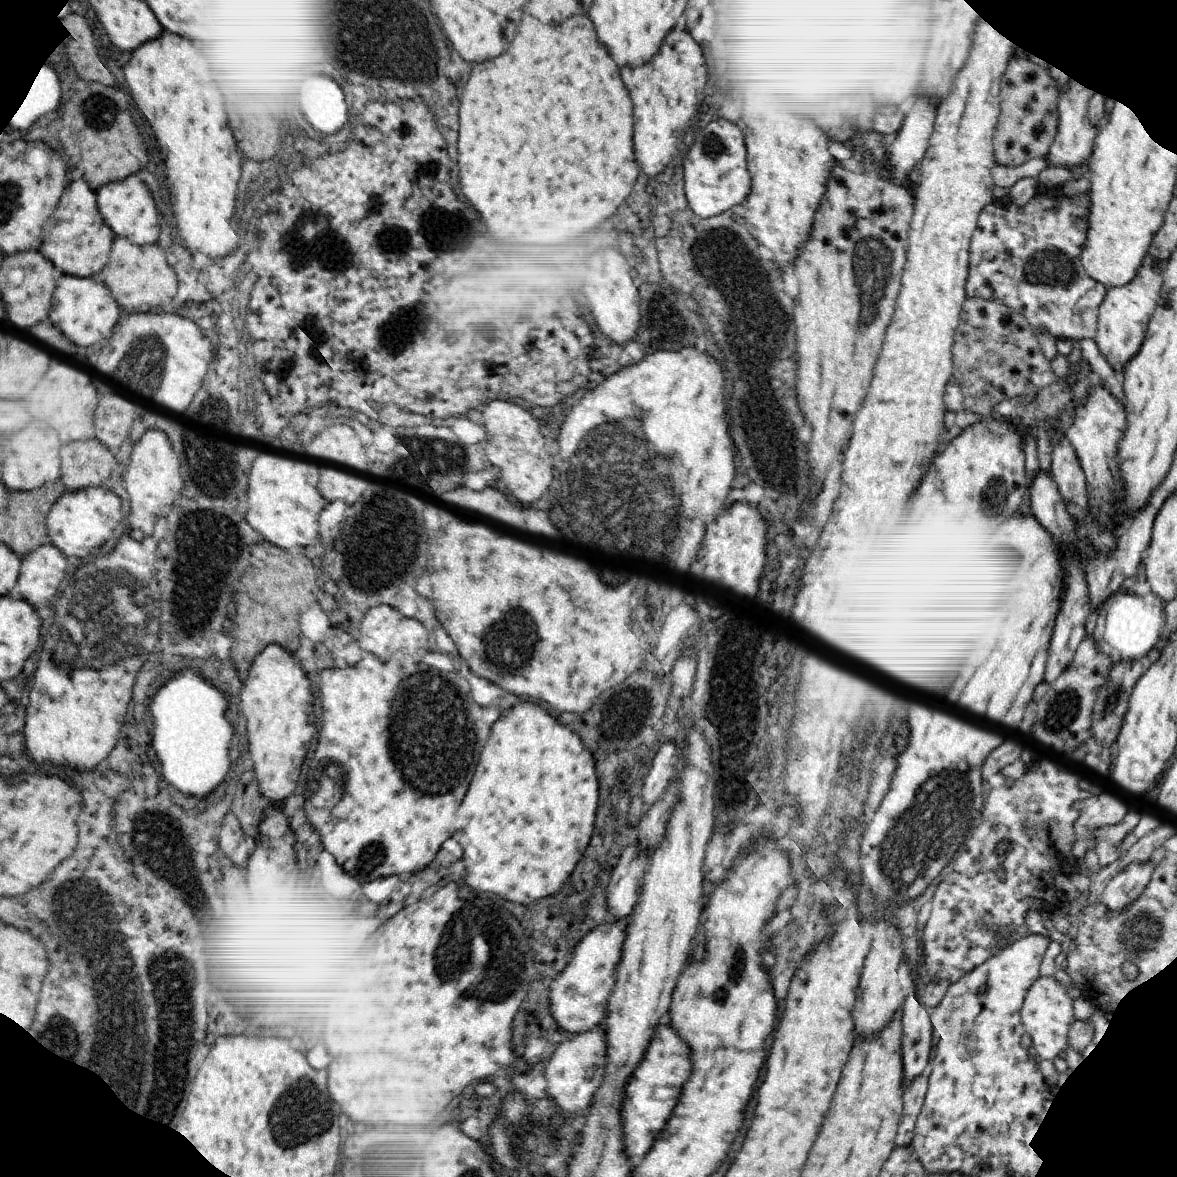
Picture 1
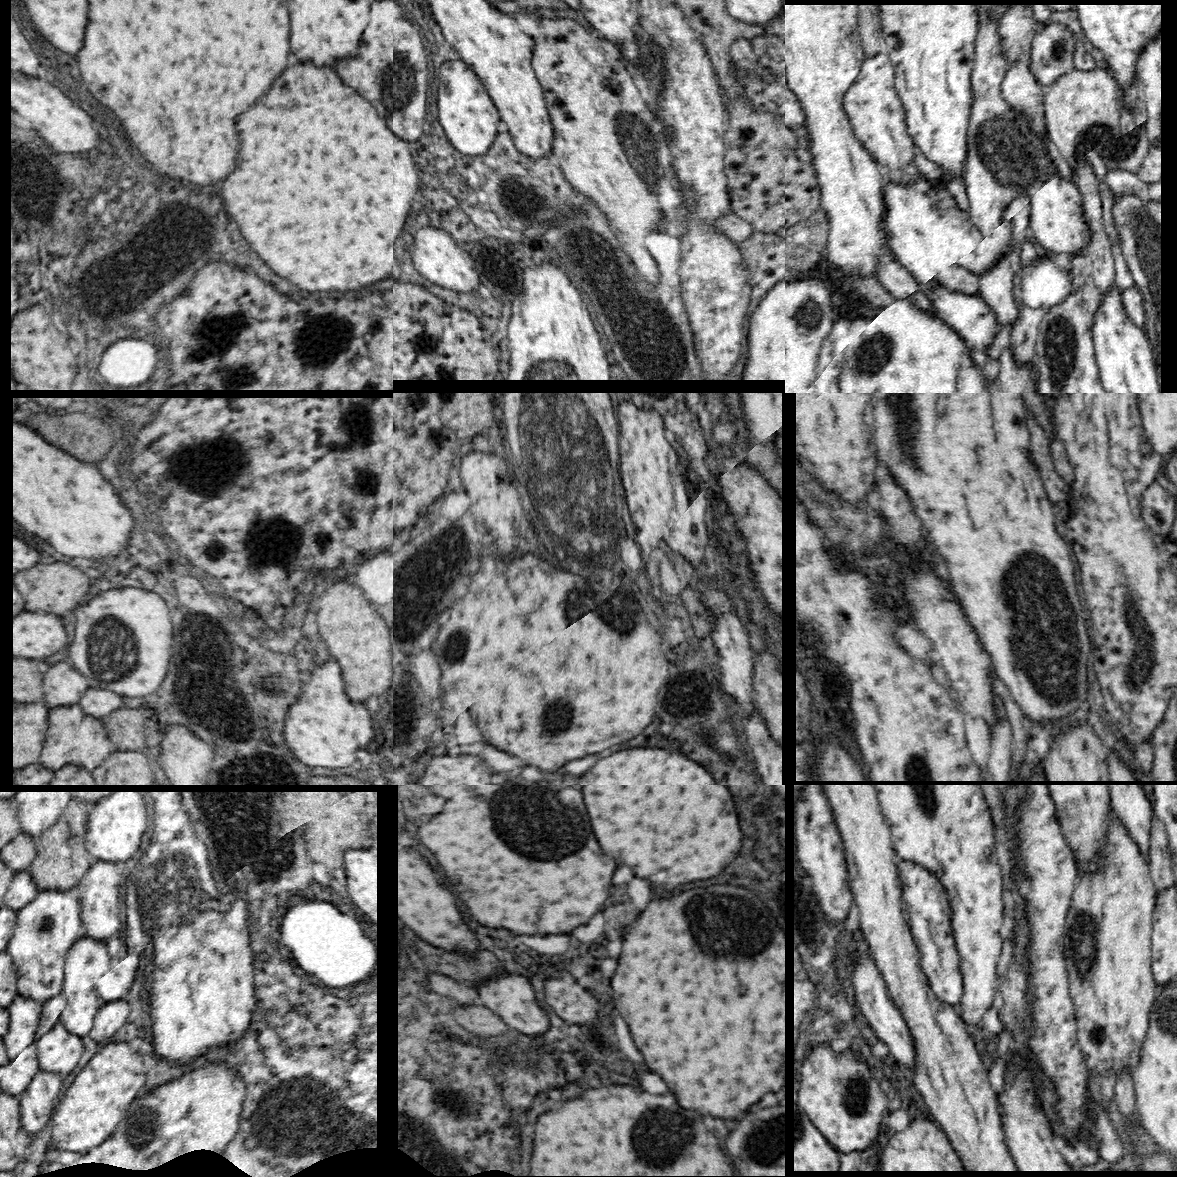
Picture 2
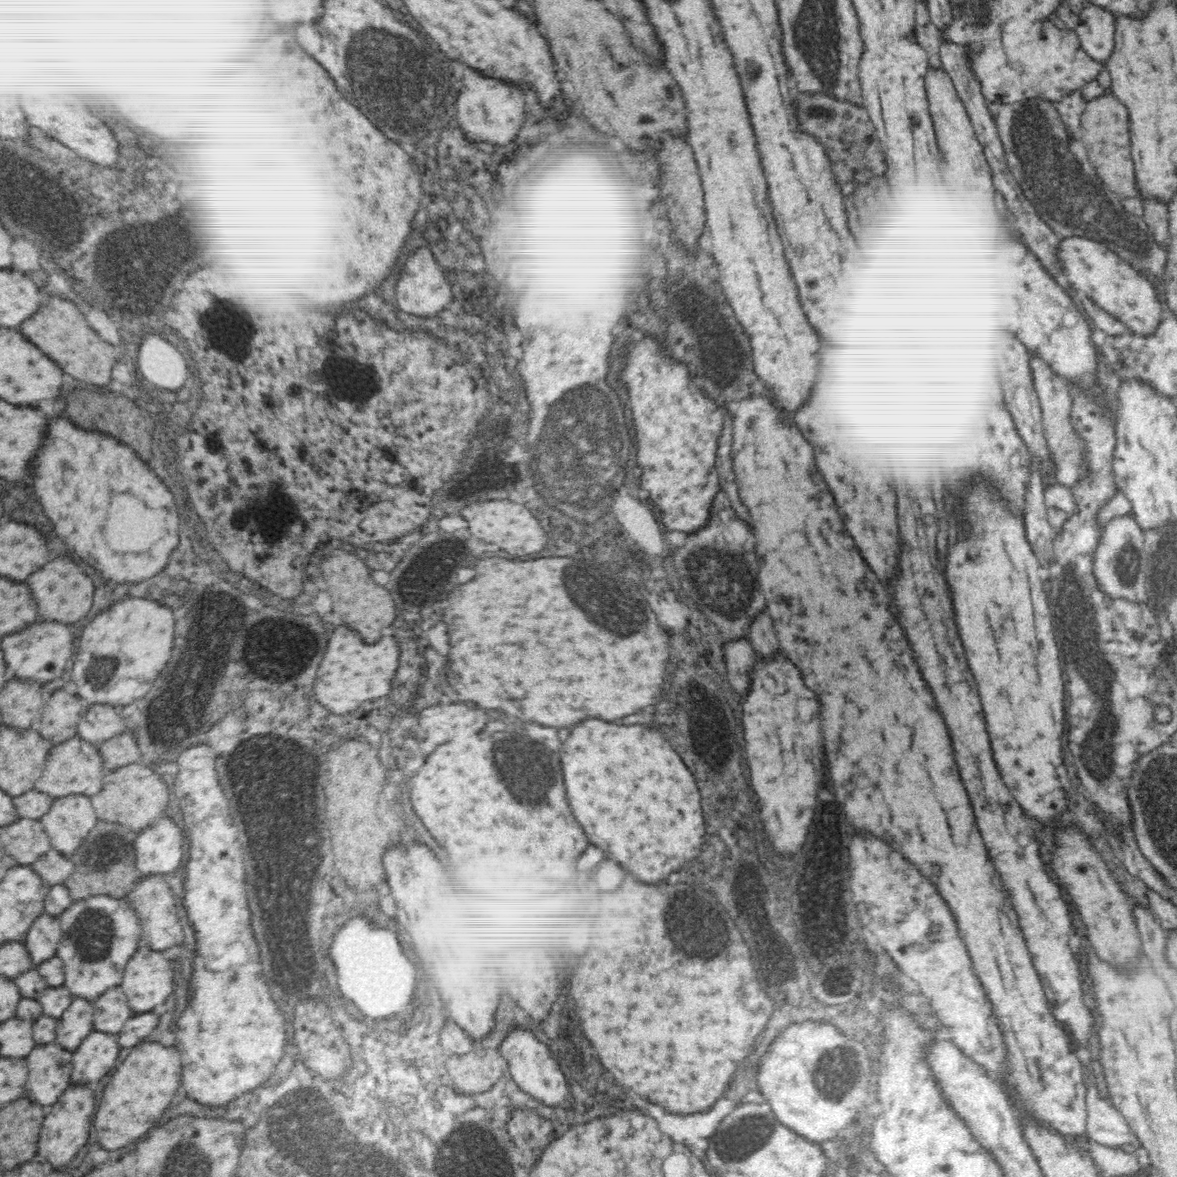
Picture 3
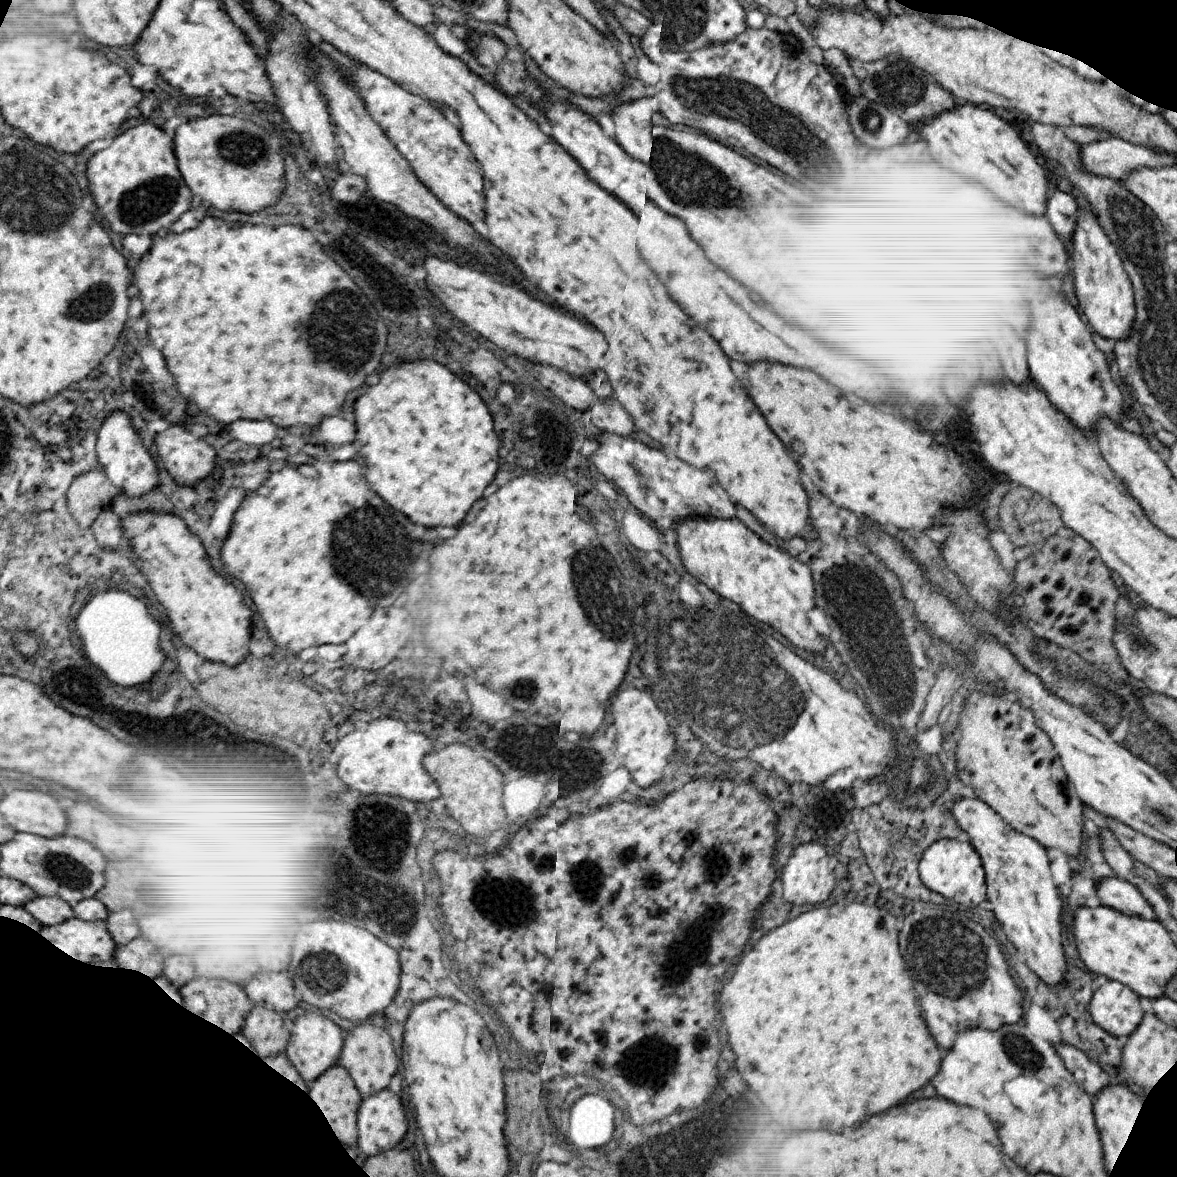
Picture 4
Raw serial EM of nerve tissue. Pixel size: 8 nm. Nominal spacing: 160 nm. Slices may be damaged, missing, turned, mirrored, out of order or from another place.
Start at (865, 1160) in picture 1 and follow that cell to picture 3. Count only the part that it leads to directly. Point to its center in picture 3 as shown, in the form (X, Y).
(1138, 1053)

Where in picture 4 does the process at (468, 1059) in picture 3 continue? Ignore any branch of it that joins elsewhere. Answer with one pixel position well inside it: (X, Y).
(89, 492)

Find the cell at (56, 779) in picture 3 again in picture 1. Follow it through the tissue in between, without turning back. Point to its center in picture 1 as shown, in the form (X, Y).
(65, 397)

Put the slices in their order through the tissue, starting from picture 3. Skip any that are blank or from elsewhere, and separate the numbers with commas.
3, 4, 2, 1

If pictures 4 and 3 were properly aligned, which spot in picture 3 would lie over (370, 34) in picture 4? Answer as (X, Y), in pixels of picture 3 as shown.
(1008, 1027)

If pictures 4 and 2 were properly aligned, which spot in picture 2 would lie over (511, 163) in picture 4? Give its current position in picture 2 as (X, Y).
(963, 834)

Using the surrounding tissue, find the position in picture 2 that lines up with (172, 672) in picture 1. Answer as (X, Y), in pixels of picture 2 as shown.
(271, 891)

